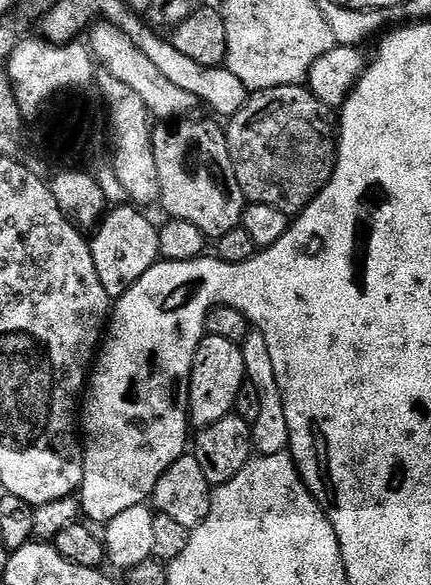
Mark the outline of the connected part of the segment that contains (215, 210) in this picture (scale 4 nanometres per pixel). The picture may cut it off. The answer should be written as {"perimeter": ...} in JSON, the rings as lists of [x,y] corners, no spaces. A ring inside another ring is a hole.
{"perimeter":[[[187,117],[177,121],[167,122],[165,125],[153,132],[154,157],[156,169],[159,171],[160,179],[160,207],[171,219],[188,221],[200,229],[200,233],[206,235],[207,240],[216,241],[224,233],[232,233],[242,225],[242,215],[246,212],[247,202],[240,185],[236,181],[236,173],[232,165],[232,157],[228,149],[225,130],[213,123],[215,120],[194,119],[198,117]]]}

